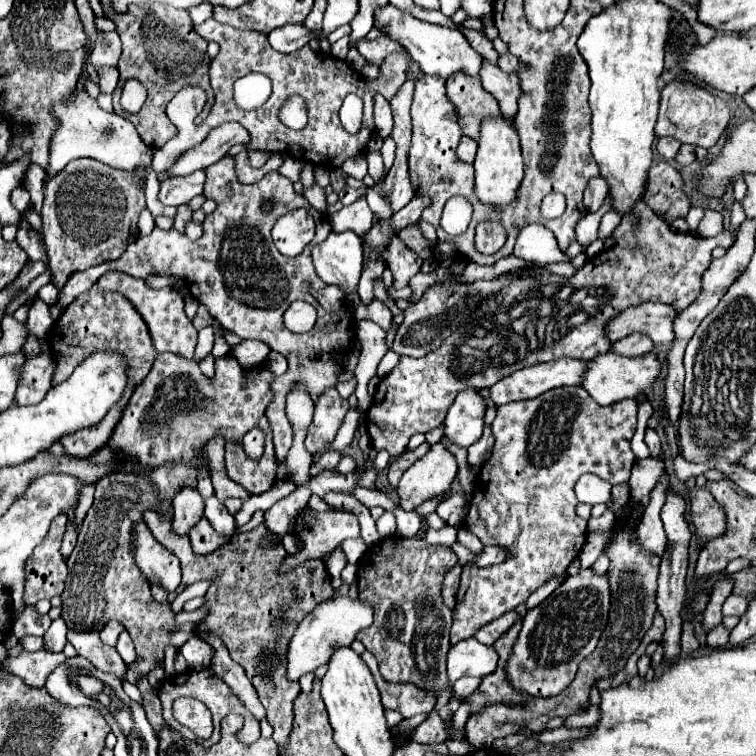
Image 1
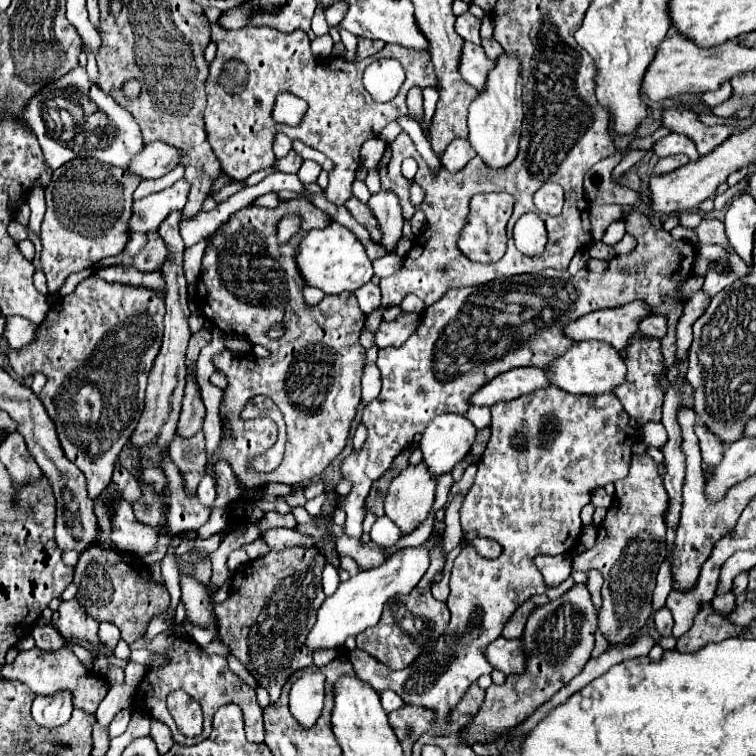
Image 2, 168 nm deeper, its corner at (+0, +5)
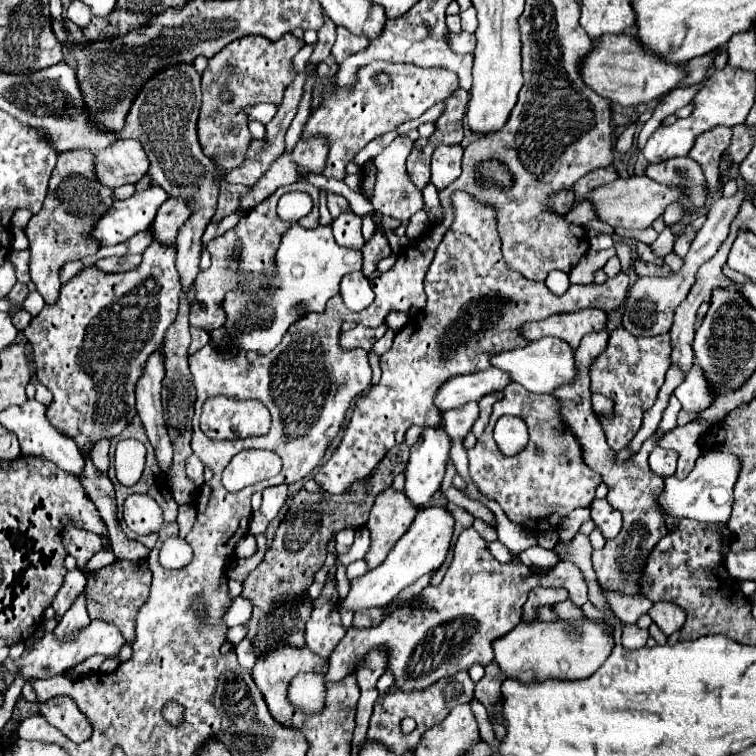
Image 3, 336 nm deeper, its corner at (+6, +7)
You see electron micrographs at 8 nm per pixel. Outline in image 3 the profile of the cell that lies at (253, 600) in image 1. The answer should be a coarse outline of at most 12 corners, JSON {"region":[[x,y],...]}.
{"region":[[402,442],[340,496],[294,494],[244,580],[258,654],[306,644],[306,590],[330,538],[362,528],[404,472]]}

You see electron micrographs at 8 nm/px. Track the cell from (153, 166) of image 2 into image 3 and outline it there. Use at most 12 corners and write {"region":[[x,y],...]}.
{"region":[[138,140],[94,152],[106,188],[136,184],[148,170]]}

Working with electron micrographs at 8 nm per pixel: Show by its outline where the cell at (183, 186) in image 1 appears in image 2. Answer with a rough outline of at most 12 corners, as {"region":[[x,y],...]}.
{"region":[[190,182],[134,202],[132,232],[158,230],[170,212],[184,208]]}

